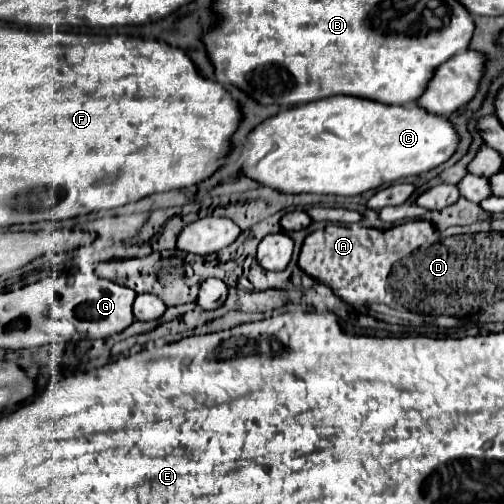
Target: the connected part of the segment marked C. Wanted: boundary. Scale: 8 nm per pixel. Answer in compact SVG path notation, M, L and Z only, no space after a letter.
M327 97L305 105L291 107L263 121L247 137L247 153L241 163L241 173L259 181L261 185L275 187L287 193L319 193L319 195L361 195L369 189L377 189L397 179L415 177L427 173L441 163L449 161L459 143L461 135L453 121L445 115L433 115L427 109L409 105L385 105L363 97Z

